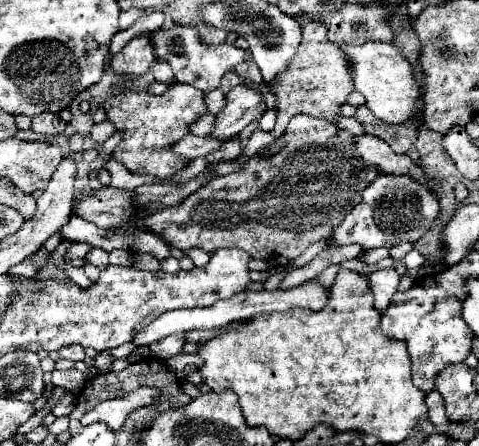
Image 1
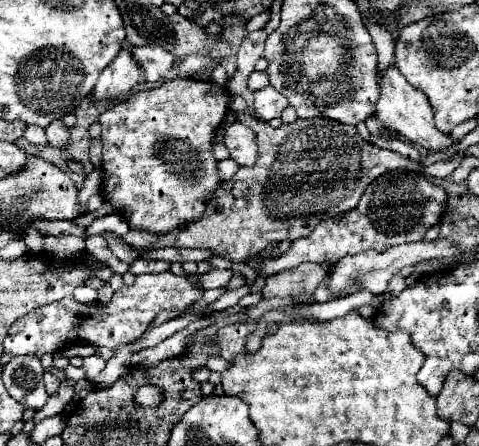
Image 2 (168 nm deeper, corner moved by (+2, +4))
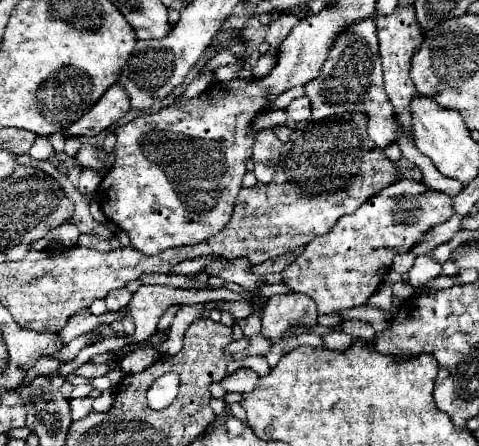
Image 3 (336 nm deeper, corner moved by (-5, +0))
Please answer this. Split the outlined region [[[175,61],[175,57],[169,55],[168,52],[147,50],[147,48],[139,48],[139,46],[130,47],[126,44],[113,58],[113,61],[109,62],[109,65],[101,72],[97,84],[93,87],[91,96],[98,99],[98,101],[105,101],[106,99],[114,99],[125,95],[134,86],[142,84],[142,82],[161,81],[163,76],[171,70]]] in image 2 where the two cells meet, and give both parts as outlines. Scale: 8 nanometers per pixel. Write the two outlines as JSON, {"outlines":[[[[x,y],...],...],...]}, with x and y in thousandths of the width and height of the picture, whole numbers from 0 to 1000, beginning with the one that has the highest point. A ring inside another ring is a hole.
{"outlines":[[[[263,99],[211,161],[190,215],[205,226],[238,222],[296,184],[305,184],[301,152],[278,126],[276,105]]],[[[276,105],[278,126],[301,152],[305,184],[338,179],[340,170],[357,157],[365,128],[336,112],[307,112],[307,108]]]]}

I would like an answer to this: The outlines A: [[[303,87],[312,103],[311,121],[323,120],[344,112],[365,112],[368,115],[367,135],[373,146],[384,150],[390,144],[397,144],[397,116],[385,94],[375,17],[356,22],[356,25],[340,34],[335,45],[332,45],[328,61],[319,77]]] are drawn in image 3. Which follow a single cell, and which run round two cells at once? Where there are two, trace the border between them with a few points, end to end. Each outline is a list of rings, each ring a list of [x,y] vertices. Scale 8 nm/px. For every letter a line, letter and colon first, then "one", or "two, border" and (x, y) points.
A: one

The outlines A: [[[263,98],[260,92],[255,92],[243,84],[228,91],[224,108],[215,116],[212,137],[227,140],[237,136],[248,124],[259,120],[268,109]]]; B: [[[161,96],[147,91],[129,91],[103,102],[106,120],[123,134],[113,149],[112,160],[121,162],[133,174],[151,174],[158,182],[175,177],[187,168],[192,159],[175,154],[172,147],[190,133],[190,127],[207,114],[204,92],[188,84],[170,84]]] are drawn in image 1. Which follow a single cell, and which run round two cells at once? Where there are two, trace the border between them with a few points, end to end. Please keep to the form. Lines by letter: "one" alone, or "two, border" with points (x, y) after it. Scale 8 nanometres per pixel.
A: one
B: one

